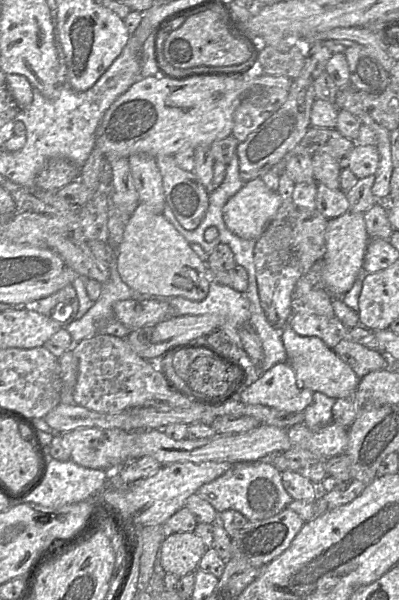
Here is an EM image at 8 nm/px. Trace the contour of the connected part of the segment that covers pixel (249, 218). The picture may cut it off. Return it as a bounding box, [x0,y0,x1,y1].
[222,178,283,241]

